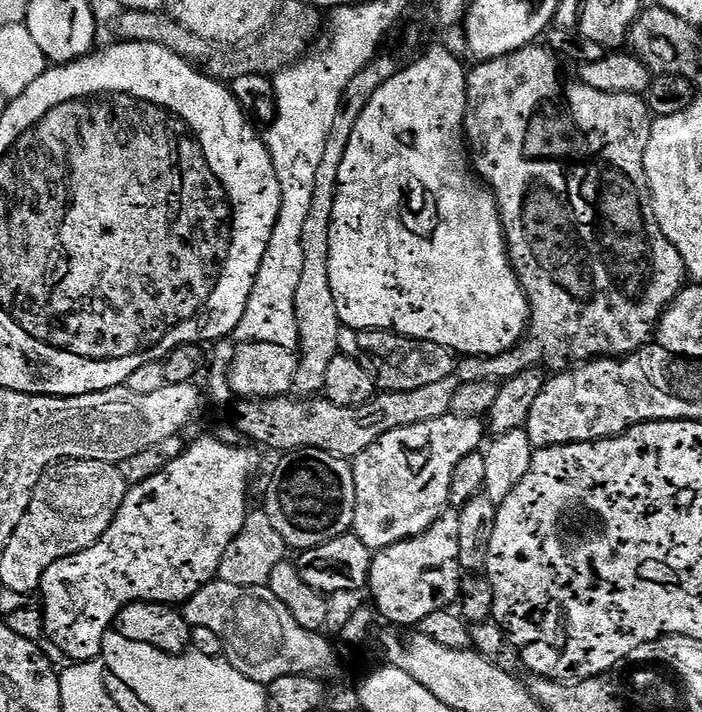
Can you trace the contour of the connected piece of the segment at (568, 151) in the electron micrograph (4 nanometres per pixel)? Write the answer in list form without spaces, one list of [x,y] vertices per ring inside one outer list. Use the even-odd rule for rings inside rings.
[[[529,46],[493,60],[479,61],[475,65],[477,68],[468,72],[464,131],[470,163],[476,175],[491,188],[496,196],[500,207],[500,221],[504,227],[504,241],[508,244],[508,256],[512,260],[512,268],[516,271],[520,284],[524,287],[530,315],[528,330],[515,348],[490,356],[463,357],[457,363],[455,375],[461,384],[487,380],[503,382],[522,374],[522,370],[537,366],[543,366],[545,369],[552,368],[548,370],[563,370],[569,366],[583,364],[586,360],[629,356],[631,352],[637,352],[653,339],[658,327],[657,321],[686,284],[686,269],[682,262],[682,254],[674,250],[670,238],[662,234],[656,221],[650,186],[644,169],[644,155],[646,146],[650,142],[650,130],[654,119],[648,103],[645,102],[643,96],[606,94],[602,90],[590,90],[590,86],[581,84],[576,78],[563,80],[560,77],[559,63],[561,64],[561,61],[547,47]]]

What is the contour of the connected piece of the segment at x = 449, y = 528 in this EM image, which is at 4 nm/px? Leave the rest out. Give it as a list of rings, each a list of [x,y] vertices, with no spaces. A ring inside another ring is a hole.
[[[446,510],[422,534],[394,542],[394,546],[386,546],[373,555],[366,588],[372,591],[375,611],[392,623],[389,625],[401,629],[411,624],[418,626],[422,618],[438,614],[443,608],[451,609],[459,601],[462,579],[458,562],[459,517],[459,511]]]

